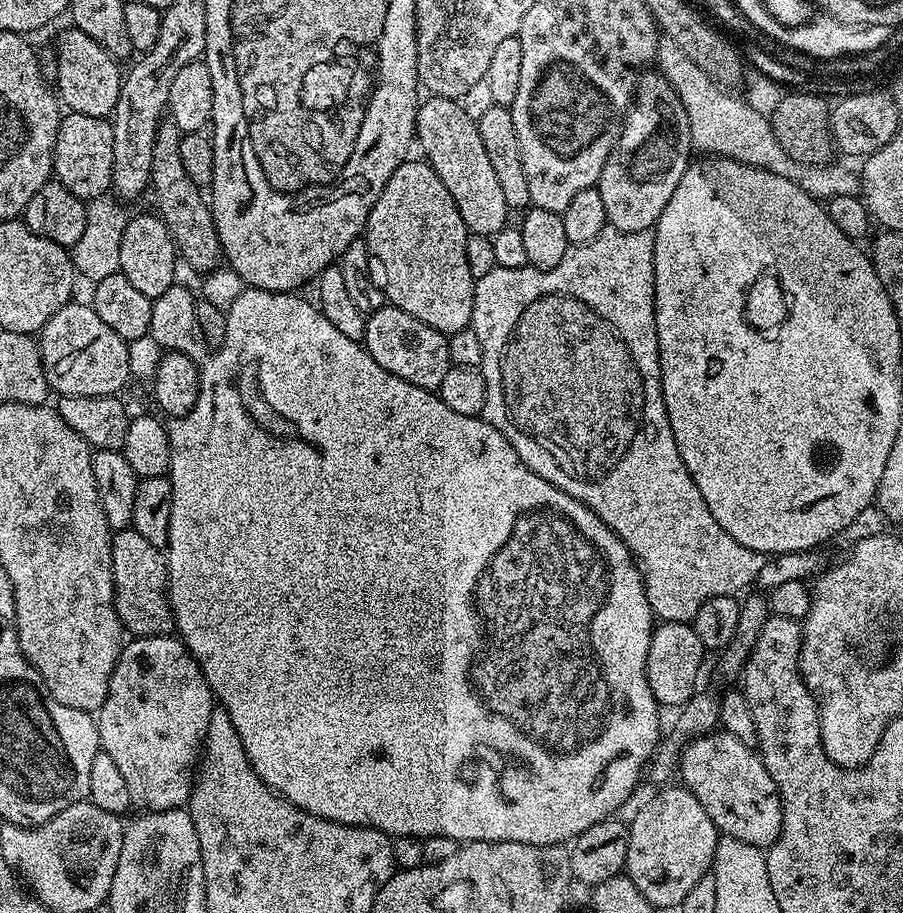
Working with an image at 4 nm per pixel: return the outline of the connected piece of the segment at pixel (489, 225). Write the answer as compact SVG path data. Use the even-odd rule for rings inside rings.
M429 95L428 101L421 103L416 110L416 135L415 143L424 147L423 159L442 178L442 186L450 190L450 198L454 198L454 206L458 206L458 214L462 214L462 224L467 226L469 232L493 236L498 230L506 227L506 212L508 203L502 195L502 186L494 175L494 165L486 154L486 146L482 146L482 134L478 134L478 126L473 117L468 117L468 112L463 108L460 100L451 100L441 96Z

